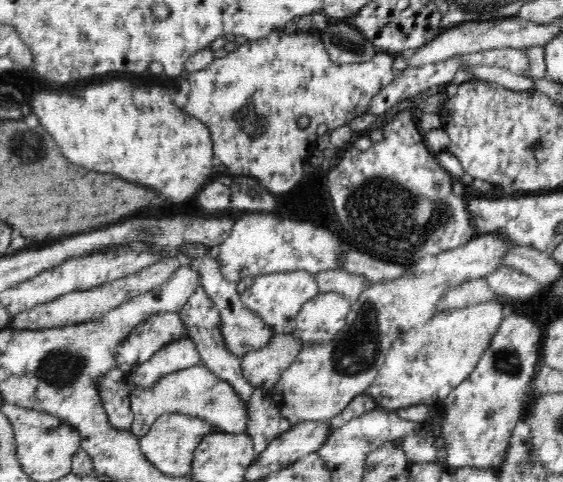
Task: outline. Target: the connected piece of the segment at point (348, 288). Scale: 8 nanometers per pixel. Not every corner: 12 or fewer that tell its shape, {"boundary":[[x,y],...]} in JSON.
{"boundary":[[343,268],[314,277],[319,293],[341,293],[354,303],[370,284]]}

